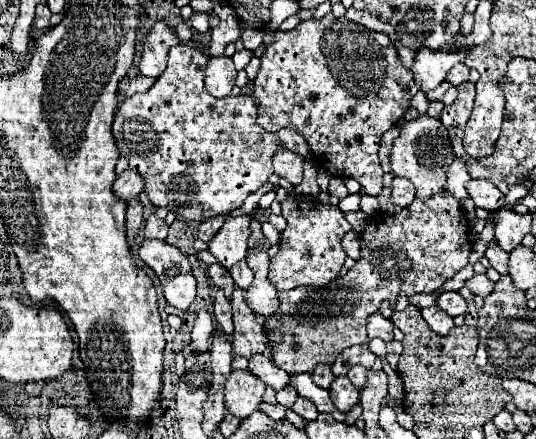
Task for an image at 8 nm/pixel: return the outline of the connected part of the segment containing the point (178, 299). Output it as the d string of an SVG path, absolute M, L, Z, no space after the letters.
M146 239L140 247L140 259L158 275L168 305L186 311L196 299L196 279L188 257L178 247Z

